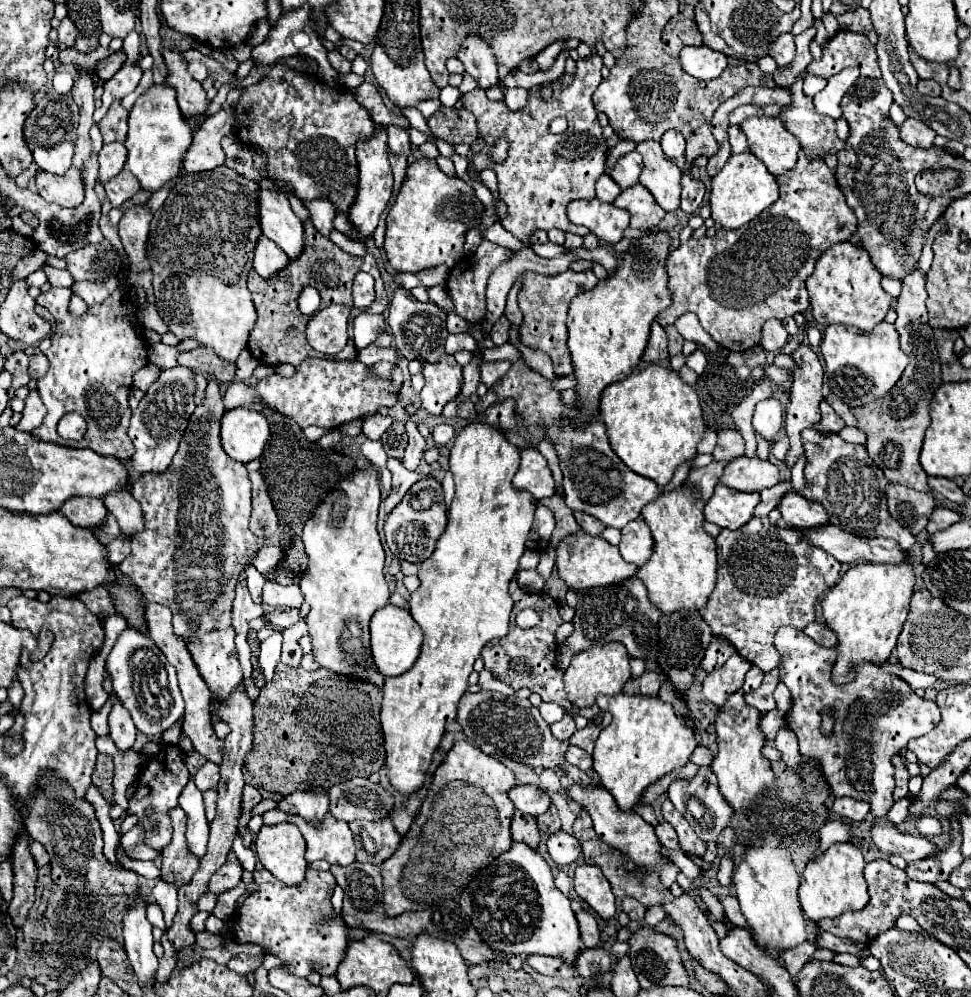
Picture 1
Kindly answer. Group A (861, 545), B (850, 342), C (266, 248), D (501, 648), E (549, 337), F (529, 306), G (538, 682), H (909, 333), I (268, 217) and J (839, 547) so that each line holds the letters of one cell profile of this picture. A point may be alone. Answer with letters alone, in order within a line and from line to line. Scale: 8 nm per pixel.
A J
B
C
D G
E F
H
I

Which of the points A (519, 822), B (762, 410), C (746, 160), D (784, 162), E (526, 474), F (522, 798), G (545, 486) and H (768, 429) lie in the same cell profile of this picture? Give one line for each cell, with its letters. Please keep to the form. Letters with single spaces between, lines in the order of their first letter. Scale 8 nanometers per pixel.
A
B H
C
D
E G
F

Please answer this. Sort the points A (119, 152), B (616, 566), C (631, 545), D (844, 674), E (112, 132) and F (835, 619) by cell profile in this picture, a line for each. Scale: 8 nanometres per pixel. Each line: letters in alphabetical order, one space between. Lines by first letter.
A
B
C
D F
E

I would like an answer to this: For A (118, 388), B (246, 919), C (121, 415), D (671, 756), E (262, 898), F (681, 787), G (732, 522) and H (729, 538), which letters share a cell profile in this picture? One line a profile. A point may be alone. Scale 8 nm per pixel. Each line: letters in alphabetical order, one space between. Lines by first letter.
A C
B E
D
F
G
H

